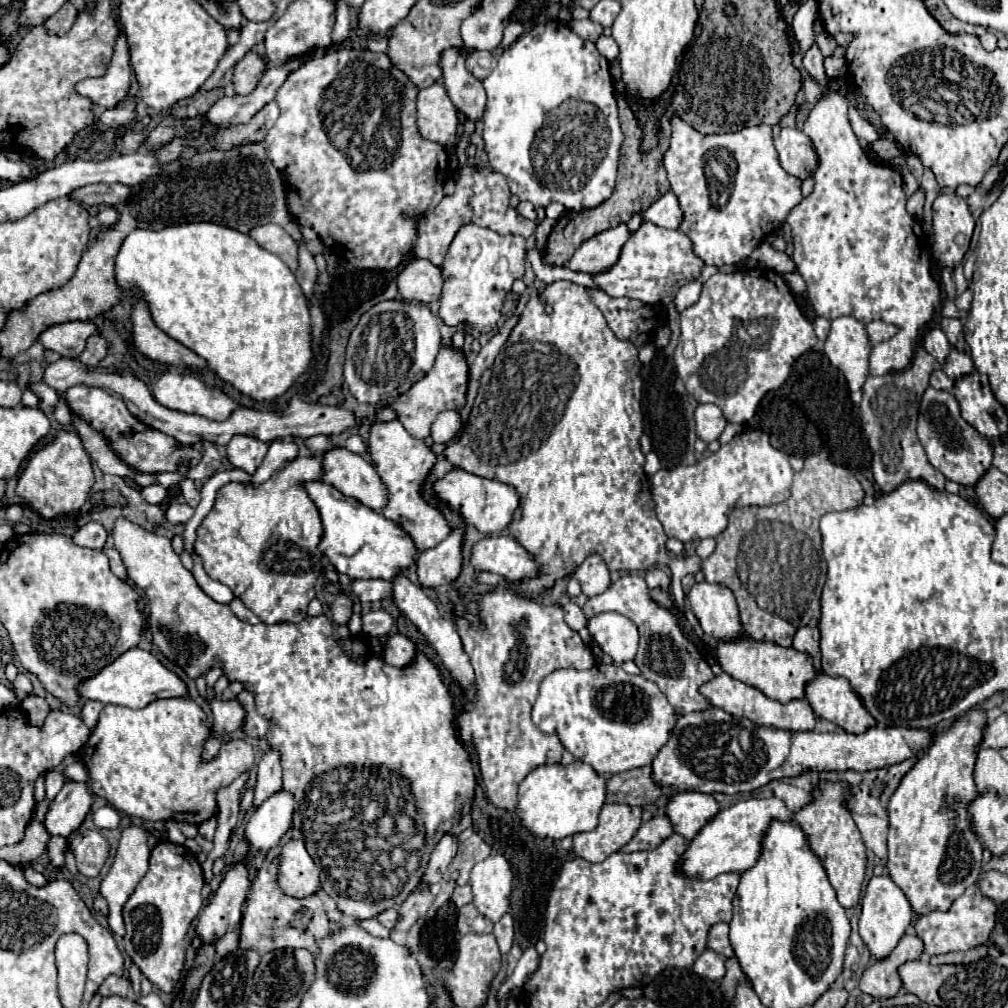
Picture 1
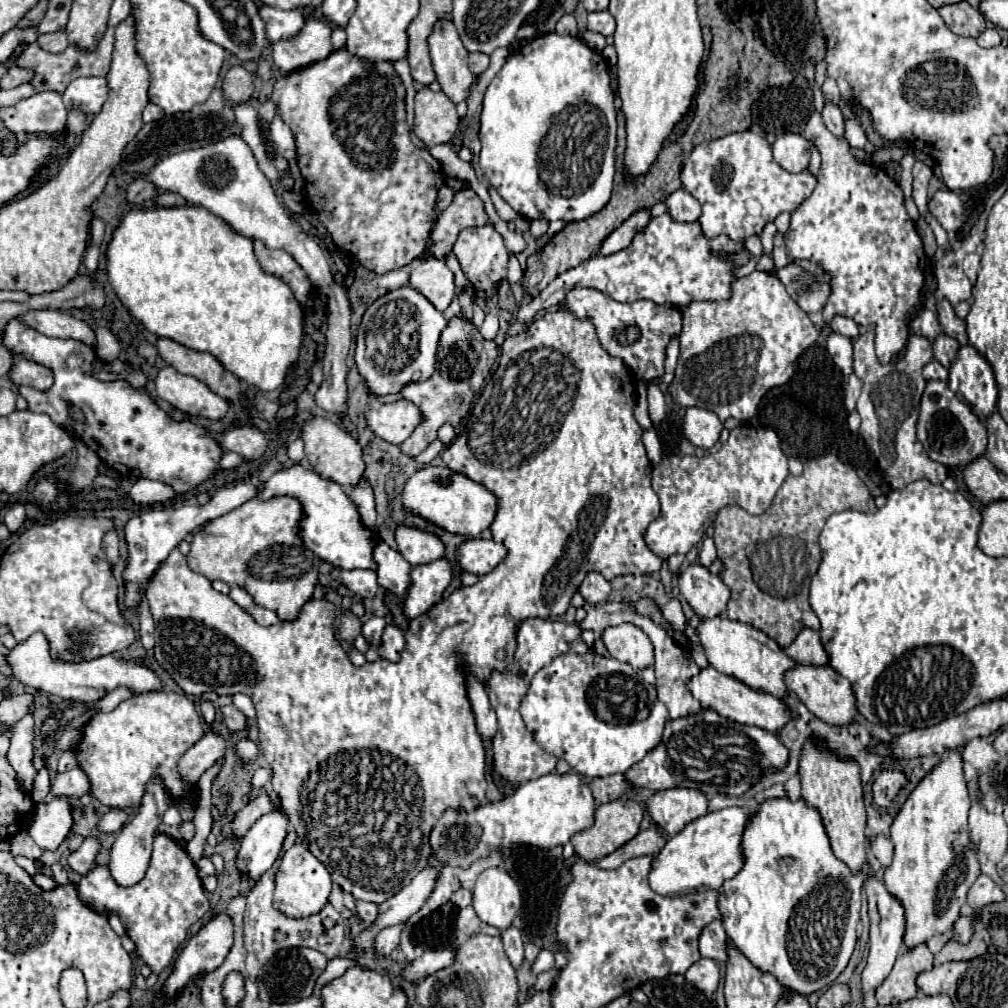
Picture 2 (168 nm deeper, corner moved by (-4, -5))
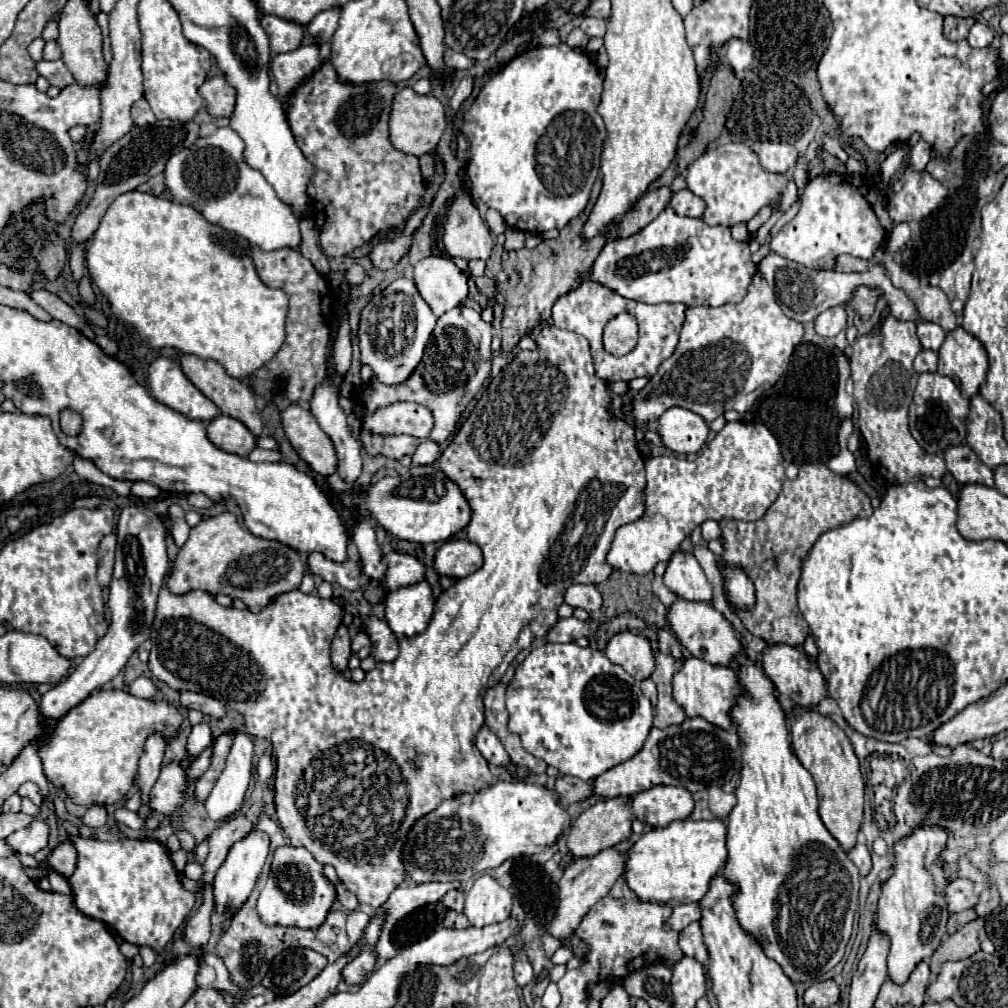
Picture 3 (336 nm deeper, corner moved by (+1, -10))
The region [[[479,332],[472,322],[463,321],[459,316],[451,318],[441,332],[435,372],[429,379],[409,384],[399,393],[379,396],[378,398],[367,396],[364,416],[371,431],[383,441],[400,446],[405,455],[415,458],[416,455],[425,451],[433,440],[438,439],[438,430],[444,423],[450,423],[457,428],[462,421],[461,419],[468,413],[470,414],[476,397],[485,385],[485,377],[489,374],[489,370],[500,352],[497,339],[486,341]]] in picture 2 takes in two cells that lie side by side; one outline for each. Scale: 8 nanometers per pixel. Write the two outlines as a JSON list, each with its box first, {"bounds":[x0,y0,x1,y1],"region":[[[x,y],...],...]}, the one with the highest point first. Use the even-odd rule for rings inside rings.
[{"bounds":[378,316,500,458],"region":[[[459,316],[451,318],[441,332],[433,375],[425,381],[407,385],[399,393],[378,397],[380,403],[410,401],[421,413],[419,425],[415,426],[411,436],[400,446],[405,455],[415,458],[433,440],[438,439],[438,430],[444,423],[450,423],[457,428],[461,419],[470,414],[476,397],[485,385],[485,377],[500,352],[497,339],[486,341],[479,332],[472,322],[463,321]]]},{"bounds":[364,396,421,446],"region":[[[367,396],[364,416],[371,431],[391,443],[401,446],[421,421],[421,413],[410,401],[380,403],[375,396]]]}]

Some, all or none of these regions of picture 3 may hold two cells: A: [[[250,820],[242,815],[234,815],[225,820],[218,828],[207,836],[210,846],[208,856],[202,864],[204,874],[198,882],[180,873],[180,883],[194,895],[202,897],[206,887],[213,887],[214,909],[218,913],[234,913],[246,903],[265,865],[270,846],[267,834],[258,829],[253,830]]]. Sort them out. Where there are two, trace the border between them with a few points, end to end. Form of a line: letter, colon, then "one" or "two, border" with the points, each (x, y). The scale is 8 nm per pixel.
A: two, border (253, 830), (227, 851), (225, 858), (213, 876), (212, 885)

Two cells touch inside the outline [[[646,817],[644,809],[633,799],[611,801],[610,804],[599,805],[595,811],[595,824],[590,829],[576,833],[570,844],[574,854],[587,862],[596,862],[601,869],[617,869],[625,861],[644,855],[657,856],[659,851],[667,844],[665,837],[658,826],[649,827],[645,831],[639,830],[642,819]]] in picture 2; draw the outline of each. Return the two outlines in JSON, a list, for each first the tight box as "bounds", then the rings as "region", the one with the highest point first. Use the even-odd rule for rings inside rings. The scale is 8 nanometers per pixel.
[{"bounds":[570,799,646,862],"region":[[[622,799],[611,801],[610,804],[599,805],[595,811],[595,824],[590,829],[576,833],[570,844],[574,850],[574,854],[587,862],[596,862],[610,855],[619,847],[623,847],[639,833],[639,825],[642,819],[646,817],[644,809],[633,799]]]},{"bounds":[596,826,668,869],"region":[[[658,826],[649,827],[645,831],[640,830],[631,841],[625,843],[623,847],[619,847],[606,855],[600,861],[596,861],[596,865],[601,867],[601,869],[617,869],[625,861],[641,857],[644,855],[657,856],[659,851],[663,849],[664,845],[667,844],[668,837],[665,837],[661,831],[659,831]]]}]

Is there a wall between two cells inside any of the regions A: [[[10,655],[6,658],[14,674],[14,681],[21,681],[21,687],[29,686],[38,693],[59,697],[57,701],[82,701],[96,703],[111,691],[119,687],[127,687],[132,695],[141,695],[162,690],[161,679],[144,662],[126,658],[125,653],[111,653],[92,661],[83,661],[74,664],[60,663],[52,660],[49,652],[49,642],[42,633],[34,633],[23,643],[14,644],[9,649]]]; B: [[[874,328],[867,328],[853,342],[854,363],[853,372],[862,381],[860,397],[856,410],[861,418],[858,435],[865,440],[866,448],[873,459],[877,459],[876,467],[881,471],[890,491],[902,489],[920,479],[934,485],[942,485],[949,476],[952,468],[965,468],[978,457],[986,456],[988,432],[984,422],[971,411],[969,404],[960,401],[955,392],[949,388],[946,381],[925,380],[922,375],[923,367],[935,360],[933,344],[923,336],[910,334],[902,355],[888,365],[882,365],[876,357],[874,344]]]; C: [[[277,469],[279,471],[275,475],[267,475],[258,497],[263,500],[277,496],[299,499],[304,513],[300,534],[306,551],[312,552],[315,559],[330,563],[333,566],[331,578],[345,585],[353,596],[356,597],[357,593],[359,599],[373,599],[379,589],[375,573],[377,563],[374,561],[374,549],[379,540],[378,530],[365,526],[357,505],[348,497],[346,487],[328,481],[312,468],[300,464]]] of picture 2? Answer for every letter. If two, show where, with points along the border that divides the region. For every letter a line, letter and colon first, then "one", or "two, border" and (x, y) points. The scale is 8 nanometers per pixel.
A: one
B: two, border (927, 381), (920, 398), (915, 435), (926, 454), (949, 470)
C: two, border (333, 568), (338, 567), (348, 570), (352, 568), (369, 568), (374, 571)

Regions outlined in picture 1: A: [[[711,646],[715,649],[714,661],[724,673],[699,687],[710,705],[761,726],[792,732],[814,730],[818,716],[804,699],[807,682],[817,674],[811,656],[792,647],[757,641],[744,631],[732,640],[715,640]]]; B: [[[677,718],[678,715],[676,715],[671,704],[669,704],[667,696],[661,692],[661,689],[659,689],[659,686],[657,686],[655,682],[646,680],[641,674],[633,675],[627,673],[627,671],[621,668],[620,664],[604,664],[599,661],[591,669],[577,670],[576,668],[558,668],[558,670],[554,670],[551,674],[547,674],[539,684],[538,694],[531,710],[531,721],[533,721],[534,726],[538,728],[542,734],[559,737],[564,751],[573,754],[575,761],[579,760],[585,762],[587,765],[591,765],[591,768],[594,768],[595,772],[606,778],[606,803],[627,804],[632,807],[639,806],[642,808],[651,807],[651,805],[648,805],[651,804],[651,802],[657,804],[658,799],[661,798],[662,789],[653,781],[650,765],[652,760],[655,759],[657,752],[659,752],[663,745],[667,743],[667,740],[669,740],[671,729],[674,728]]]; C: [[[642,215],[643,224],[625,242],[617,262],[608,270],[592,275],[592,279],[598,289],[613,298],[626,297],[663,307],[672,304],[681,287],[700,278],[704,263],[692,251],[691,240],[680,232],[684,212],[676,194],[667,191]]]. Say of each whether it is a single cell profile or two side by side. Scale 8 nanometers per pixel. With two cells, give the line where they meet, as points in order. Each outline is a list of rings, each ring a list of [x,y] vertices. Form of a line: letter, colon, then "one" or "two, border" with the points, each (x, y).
A: two, border (724, 673), (781, 702), (803, 699)
B: two, border (649, 766), (633, 767), (629, 770), (611, 774), (606, 778)
C: two, border (644, 221), (651, 221), (661, 227), (679, 229)

